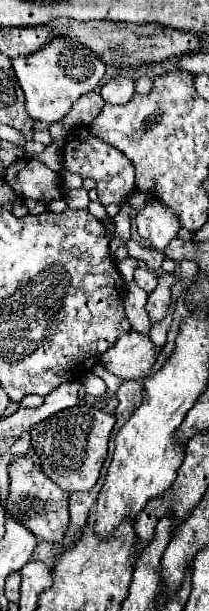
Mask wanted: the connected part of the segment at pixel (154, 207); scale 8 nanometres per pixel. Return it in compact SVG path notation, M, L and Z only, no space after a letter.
M150 200L142 206L136 216L138 234L156 250L164 250L180 232L180 220L176 220L176 212L162 204L160 200Z

